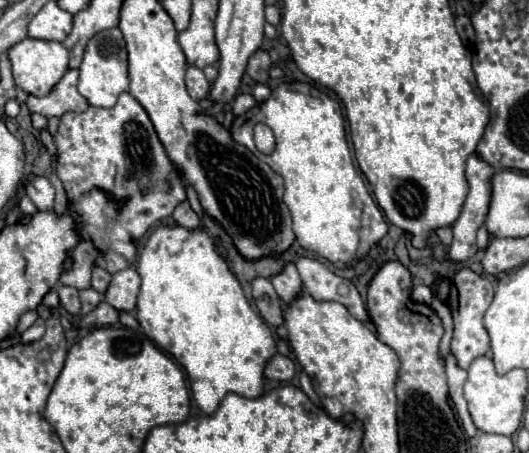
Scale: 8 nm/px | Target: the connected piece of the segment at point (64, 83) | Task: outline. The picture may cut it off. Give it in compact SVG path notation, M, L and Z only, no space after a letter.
M70 68L48 96L44 98L30 96L26 106L30 112L38 112L46 118L62 116L66 112L84 112L90 104L88 100L84 100L84 96L80 96L76 84L78 84L78 70Z

